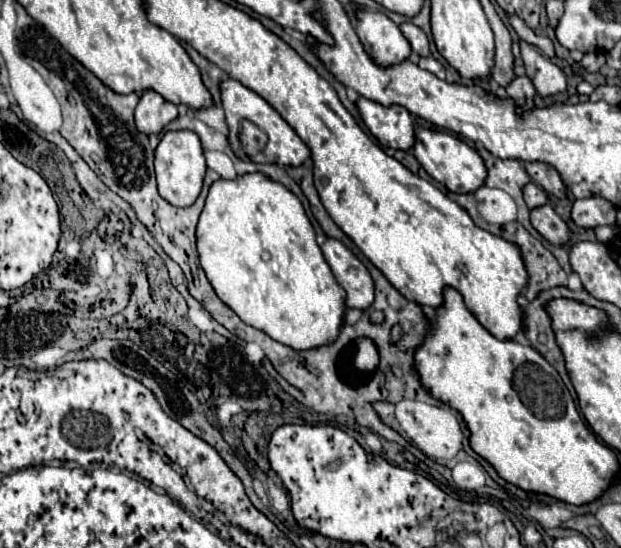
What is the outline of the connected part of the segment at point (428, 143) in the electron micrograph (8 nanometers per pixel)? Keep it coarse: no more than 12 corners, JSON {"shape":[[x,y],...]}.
{"shape":[[416,127],[414,157],[448,191],[484,185],[482,157],[446,131]]}

